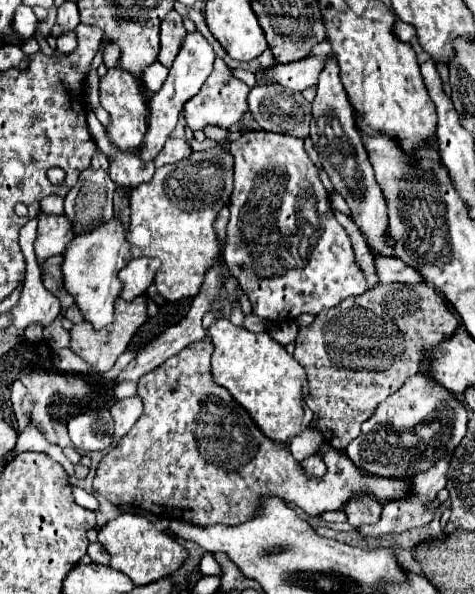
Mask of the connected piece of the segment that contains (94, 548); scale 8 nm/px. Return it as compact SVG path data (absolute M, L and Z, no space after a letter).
M89 543L87 547L87 555L95 561L95 563L101 563L101 565L107 565L109 563L109 553L105 551L105 547L101 543Z

